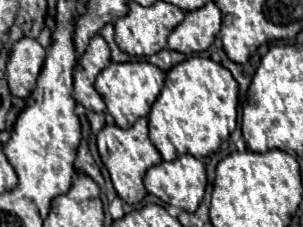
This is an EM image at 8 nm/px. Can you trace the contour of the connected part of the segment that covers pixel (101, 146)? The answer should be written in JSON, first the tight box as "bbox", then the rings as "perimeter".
{"bbox":[98,118,162,204],"perimeter":[[[140,118],[128,130],[122,130],[122,128],[114,126],[114,124],[106,126],[98,134],[98,152],[100,152],[100,158],[102,158],[104,166],[110,172],[112,184],[116,188],[116,194],[126,204],[138,204],[148,194],[146,188],[144,188],[144,174],[148,172],[148,168],[152,168],[152,166],[162,162],[160,152],[156,150],[156,146],[148,138],[148,120]]]}

